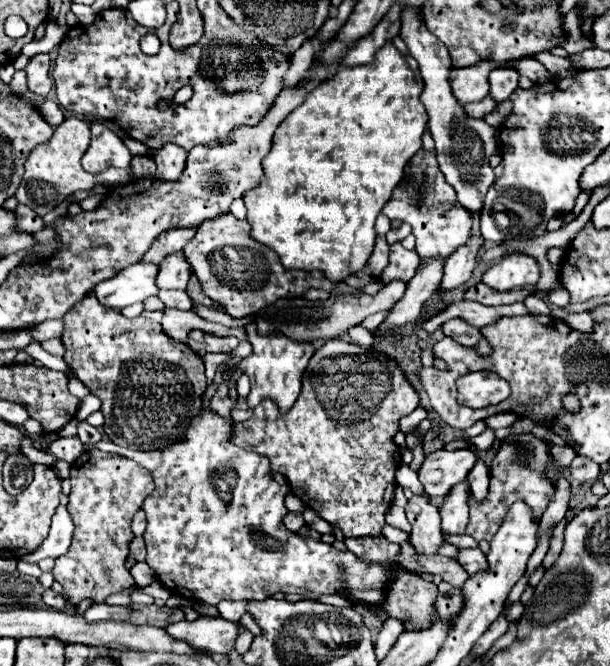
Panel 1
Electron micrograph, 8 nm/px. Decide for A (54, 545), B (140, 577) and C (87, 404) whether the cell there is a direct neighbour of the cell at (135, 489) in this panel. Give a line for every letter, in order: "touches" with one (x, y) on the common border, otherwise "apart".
A: touches (73, 531)
B: touches (132, 576)
C: apart

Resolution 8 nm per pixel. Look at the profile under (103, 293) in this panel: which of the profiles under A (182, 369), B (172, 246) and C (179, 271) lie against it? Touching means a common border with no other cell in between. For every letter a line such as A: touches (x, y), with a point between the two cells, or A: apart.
A: touches (102, 304)
B: touches (149, 263)
C: touches (155, 279)

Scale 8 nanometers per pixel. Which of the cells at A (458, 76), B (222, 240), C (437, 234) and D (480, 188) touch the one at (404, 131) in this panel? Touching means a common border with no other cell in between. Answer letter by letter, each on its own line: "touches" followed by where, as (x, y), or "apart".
A: apart
B: touches (280, 260)
C: touches (391, 195)
D: touches (422, 89)

